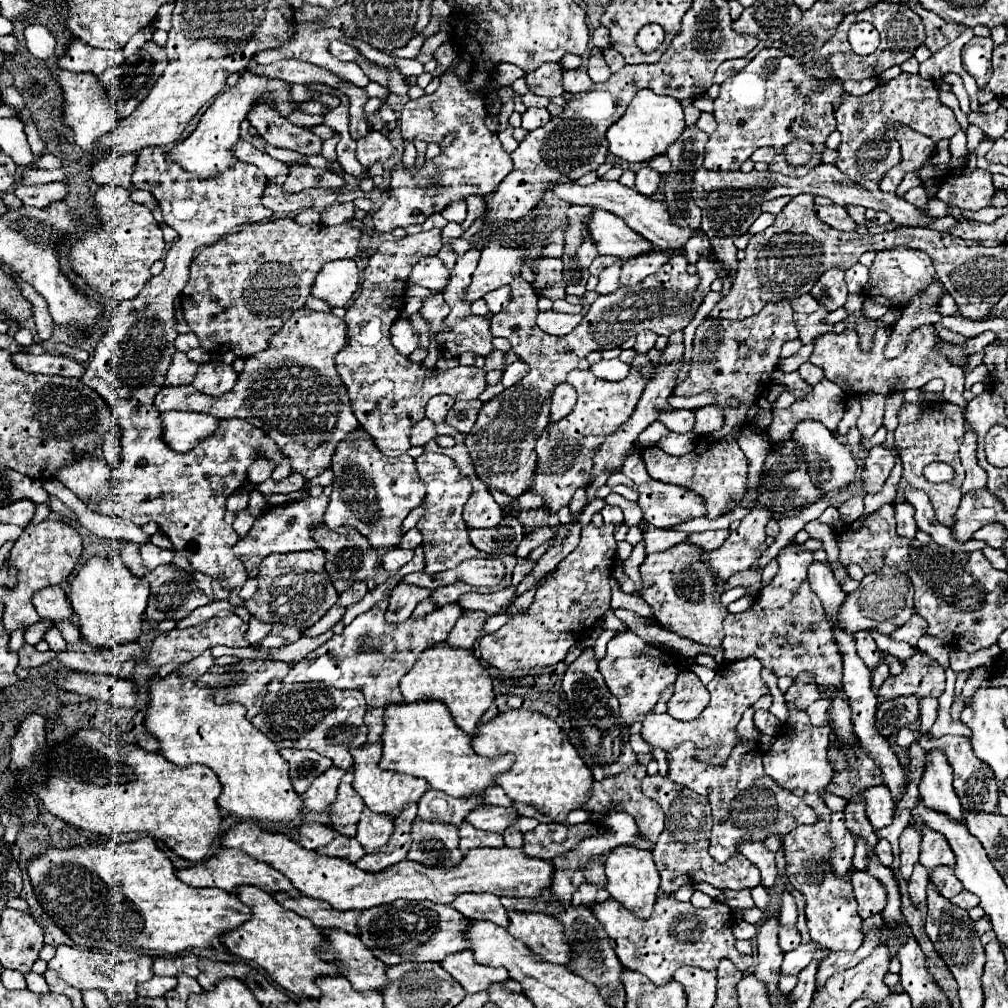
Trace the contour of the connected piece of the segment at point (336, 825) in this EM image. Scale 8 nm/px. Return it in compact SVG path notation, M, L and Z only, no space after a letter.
M348 772L338 788L336 802L330 804L330 826L344 836L356 836L356 826L360 812L364 810L364 802L358 798L356 790L352 788L352 774Z

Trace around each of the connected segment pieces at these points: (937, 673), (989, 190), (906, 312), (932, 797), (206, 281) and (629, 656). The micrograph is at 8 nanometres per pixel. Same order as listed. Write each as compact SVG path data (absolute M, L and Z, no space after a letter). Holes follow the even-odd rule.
M916 652L906 660L904 672L900 676L888 676L880 686L880 696L892 700L898 696L918 696L918 698L938 698L944 692L946 674L944 668L932 660L926 652Z
M958 168L954 176L948 176L942 184L940 184L940 190L938 190L938 198L946 204L956 204L958 208L962 210L980 210L984 206L990 204L994 196L994 184L992 184L992 176L990 172L984 172L984 170L974 170L974 172L968 172L966 168Z
M934 280L926 290L920 290L908 306L902 310L902 318L894 324L890 342L884 350L886 358L896 358L904 352L908 336L922 324L936 324L942 320L942 314L938 312L938 302L942 298L942 284ZM928 296L928 298L926 298Z
M942 750L926 752L926 770L920 782L920 798L932 810L940 810L954 820L962 820L962 808L952 790L952 770Z
M290 218L250 224L236 234L228 234L196 254L190 266L190 280L180 296L184 320L198 336L200 346L208 352L232 352L238 358L248 358L260 350L266 350L266 342L272 338L272 334L278 332L278 328L294 314L294 310L300 310L306 304L318 270L330 260L354 258L360 236L362 230L350 224L300 226Z
M624 632L616 634L608 642L608 652L606 656L598 662L598 670L606 680L606 686L610 688L612 696L618 698L620 702L620 716L624 722L630 726L640 714L648 712L650 708L656 706L660 692L676 682L678 676L678 666L676 666L676 656L654 648L646 644L642 638L638 638L634 632Z

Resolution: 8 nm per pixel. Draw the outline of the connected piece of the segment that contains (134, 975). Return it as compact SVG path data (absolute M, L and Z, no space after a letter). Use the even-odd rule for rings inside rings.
M58 946L56 948L56 956L48 962L48 968L56 970L62 980L66 980L70 986L74 986L78 990L88 990L88 988L104 990L112 1004L134 1000L138 996L136 994L136 986L154 976L152 974L152 958L146 956L146 954L114 952L114 954L105 956L103 953L70 946ZM104 957L106 957L106 960Z

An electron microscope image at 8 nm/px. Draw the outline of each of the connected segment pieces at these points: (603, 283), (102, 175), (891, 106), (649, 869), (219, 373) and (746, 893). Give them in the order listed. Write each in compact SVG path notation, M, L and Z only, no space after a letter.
M618 260L618 264L605 268L598 276L598 284L595 291L600 295L605 295L616 291L620 287L620 266L622 260Z
M136 154L126 156L106 156L102 162L96 162L90 170L92 180L98 186L120 186L130 190L130 176L134 172Z
M906 72L886 84L876 86L866 96L844 96L836 110L836 120L838 132L842 136L836 166L866 190L878 190L880 178L890 168L900 164L900 144L894 132L896 126L910 126L934 142L952 138L960 130L954 112L940 102L936 84L932 80L924 80L918 74Z
M636 846L614 848L606 858L606 878L608 878L606 890L614 900L618 900L622 906L634 912L638 918L650 918L660 888L660 876L650 850L640 850Z
M208 362L208 364L200 364L200 370L194 376L192 386L198 388L202 394L220 396L220 394L228 392L230 386L236 384L236 378L238 378L238 374L234 372L234 368L230 364Z
M724 890L724 896L726 896L726 904L732 908L732 910L742 910L742 908L752 908L754 902L752 902L752 896L750 896L750 890Z

